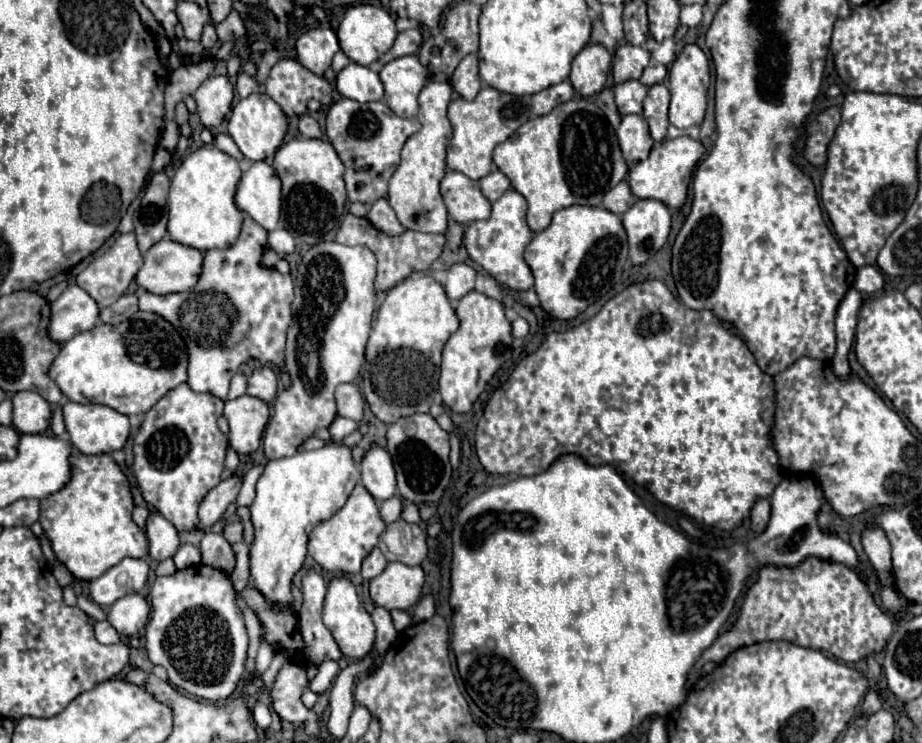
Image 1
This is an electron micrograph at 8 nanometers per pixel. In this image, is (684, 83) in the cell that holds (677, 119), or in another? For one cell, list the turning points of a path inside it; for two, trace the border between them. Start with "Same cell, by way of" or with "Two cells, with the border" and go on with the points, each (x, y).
Same cell, by way of (679, 116)

